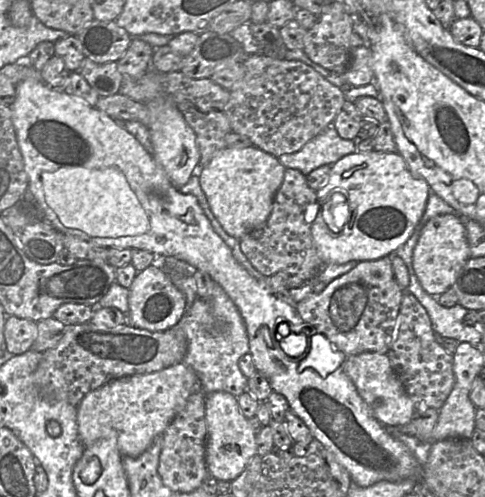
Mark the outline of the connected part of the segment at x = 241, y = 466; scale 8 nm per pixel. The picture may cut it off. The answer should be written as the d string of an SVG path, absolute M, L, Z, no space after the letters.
M218 391L206 395L206 467L219 481L236 479L257 454L256 437L248 419L241 412L238 397Z

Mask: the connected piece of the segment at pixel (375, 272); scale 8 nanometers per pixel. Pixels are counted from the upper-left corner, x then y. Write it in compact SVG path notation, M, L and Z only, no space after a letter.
M391 256L360 261L349 272L332 280L320 293L311 293L296 304L300 317L317 333L323 334L346 357L362 352L387 354L398 324L398 315L404 290L398 285Z

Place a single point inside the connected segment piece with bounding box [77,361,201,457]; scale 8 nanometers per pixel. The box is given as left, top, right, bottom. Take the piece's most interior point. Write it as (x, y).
(134, 410)

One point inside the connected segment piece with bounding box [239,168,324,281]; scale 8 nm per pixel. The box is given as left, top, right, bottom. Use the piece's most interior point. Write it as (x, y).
(284, 243)

